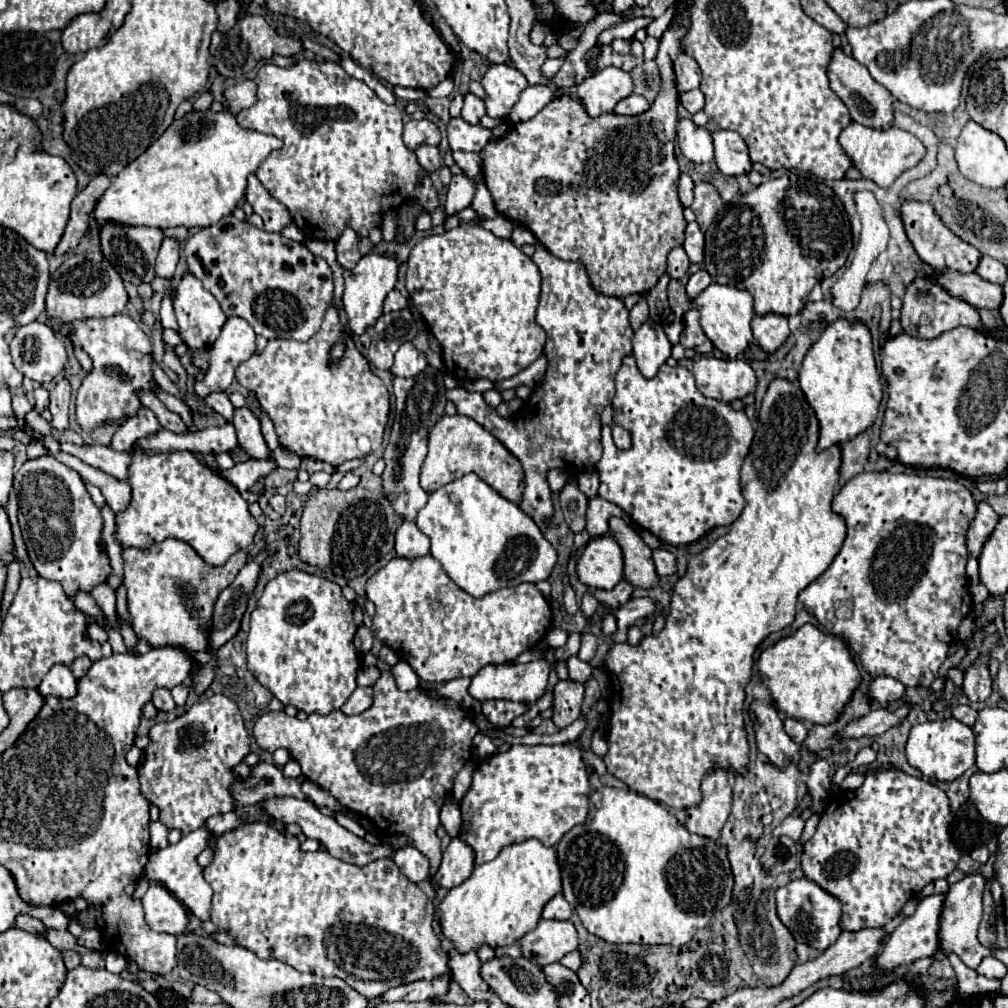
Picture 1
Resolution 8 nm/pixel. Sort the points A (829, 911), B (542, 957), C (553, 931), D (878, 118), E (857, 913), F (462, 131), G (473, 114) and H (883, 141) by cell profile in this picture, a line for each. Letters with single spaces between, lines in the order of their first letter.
A
B C
D
E
F
G
H

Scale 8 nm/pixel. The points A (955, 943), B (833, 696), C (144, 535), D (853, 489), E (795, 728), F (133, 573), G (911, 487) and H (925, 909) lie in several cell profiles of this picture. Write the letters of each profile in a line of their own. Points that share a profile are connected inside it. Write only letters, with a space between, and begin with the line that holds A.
A
B
C
D G
E
F
H

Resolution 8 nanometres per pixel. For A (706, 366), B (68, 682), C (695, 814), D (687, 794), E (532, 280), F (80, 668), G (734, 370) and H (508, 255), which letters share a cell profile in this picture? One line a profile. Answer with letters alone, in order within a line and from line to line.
A G
B
C
D
E H
F

